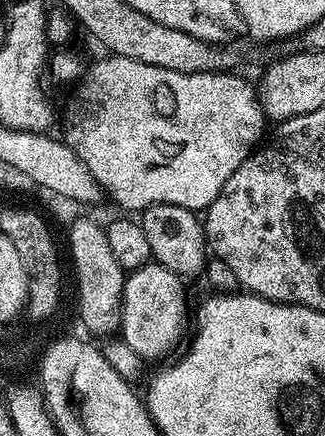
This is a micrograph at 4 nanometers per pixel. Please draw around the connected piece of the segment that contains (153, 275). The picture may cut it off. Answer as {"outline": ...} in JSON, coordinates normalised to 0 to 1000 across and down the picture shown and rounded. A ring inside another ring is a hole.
{"outline":[[[480,599],[385,633],[366,768],[443,828],[483,823],[492,814],[529,817],[548,803],[545,784],[572,775],[569,658],[557,649],[566,649],[560,633]]]}

